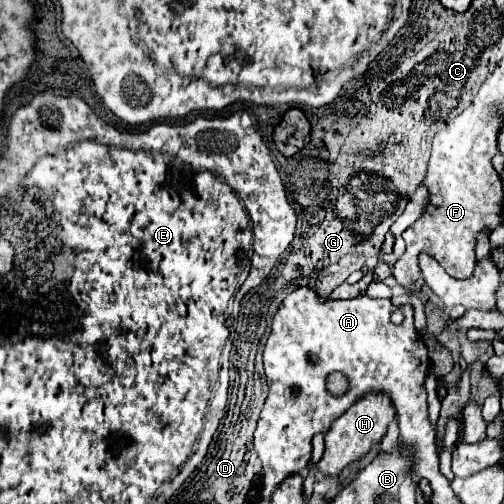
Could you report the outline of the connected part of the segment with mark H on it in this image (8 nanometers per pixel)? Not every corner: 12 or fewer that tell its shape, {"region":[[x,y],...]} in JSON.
{"region":[[364,395],[326,433],[316,469],[340,475],[380,443],[396,411]]}

